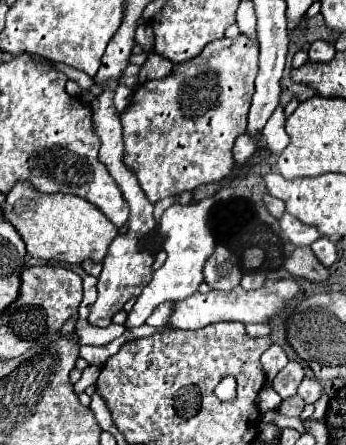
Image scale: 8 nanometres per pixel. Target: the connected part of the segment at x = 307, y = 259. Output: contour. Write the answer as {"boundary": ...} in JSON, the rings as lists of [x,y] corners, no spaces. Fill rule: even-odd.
{"boundary":[[[296,247],[290,257],[286,259],[286,271],[294,277],[304,277],[310,281],[326,281],[328,269],[320,265],[320,261],[314,257],[310,247]]]}

